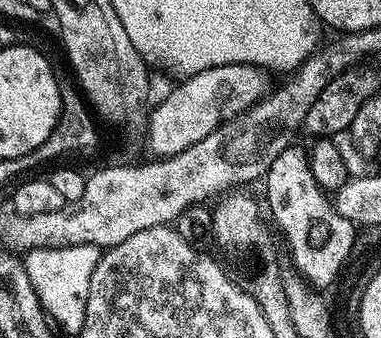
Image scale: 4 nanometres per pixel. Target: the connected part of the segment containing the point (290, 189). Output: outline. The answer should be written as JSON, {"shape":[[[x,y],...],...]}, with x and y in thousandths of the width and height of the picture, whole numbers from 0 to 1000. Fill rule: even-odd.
{"shape":[[[759,435],[751,447],[740,447],[740,459],[730,459],[730,470],[719,470],[719,482],[709,482],[698,515],[698,538],[703,536],[703,618],[714,627],[727,672],[745,686],[745,701],[756,710],[756,737],[766,746],[766,772],[777,781],[780,799],[774,796],[774,805],[811,846],[840,849],[829,843],[861,843],[890,814],[903,769],[924,749],[924,722],[934,713],[940,678],[919,648],[900,645],[887,630],[866,592],[864,574],[832,547],[808,491],[806,450],[795,438],[790,444],[777,438]],[[829,683],[840,683],[861,707],[861,725],[829,737]]]}

